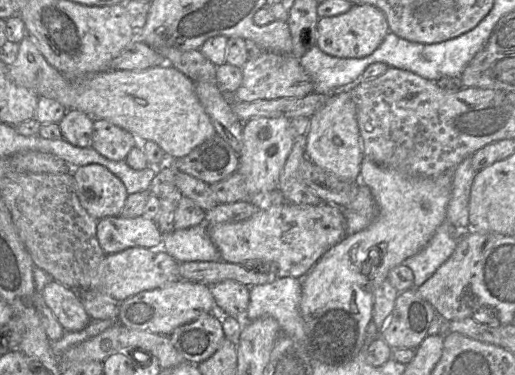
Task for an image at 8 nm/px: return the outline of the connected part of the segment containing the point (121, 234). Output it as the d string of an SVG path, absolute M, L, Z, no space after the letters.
M120 215L98 220L97 239L106 255L131 247L159 248L162 233L156 222L143 215L124 218Z

